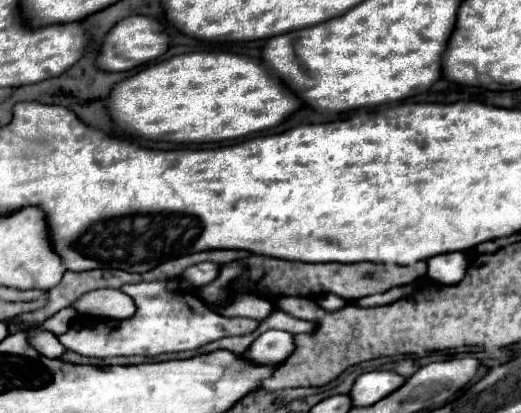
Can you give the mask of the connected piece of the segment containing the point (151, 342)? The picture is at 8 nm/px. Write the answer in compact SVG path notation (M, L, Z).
M164 282L126 284L120 290L130 298L134 298L136 314L126 320L102 320L90 316L74 318L70 330L60 336L60 342L66 350L74 350L82 356L96 356L96 358L132 356L132 354L158 356L164 352L196 350L224 336L250 334L258 326L258 320L250 318L222 318L190 292L168 292Z

